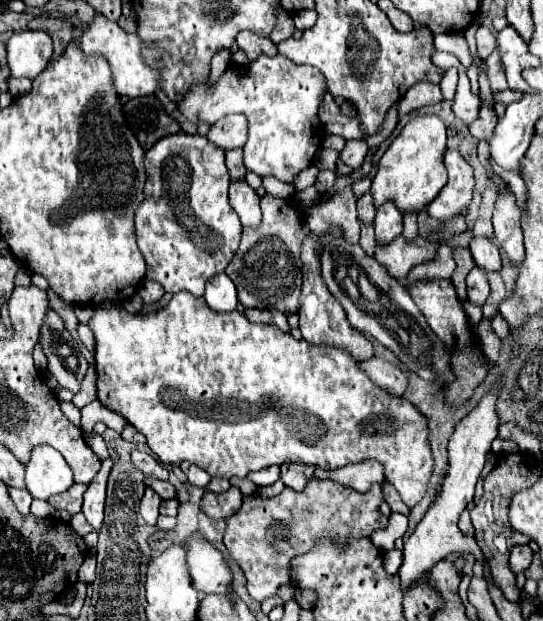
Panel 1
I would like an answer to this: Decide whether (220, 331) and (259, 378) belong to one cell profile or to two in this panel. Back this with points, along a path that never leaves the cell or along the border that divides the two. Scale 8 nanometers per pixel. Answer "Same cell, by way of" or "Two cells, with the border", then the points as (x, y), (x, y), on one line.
Same cell, by way of (234, 352), (250, 356), (255, 377)

